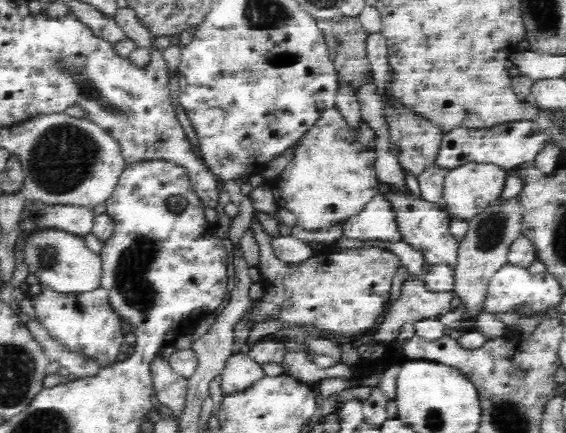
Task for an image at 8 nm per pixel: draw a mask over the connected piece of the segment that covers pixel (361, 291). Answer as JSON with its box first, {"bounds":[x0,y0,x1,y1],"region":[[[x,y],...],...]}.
{"bounds":[240,218,399,341],"region":[[[252,218],[251,227],[256,242],[259,246],[260,258],[258,269],[260,269],[260,283],[264,294],[260,300],[251,300],[249,308],[243,313],[240,322],[245,322],[252,329],[254,324],[278,320],[282,324],[296,324],[296,326],[308,326],[314,332],[328,330],[337,338],[350,338],[357,341],[372,330],[372,326],[381,316],[386,302],[391,297],[390,289],[393,277],[399,268],[399,260],[394,253],[380,247],[360,247],[350,250],[336,250],[334,247],[326,249],[324,246],[310,258],[304,258],[302,262],[282,262],[278,258],[270,243],[270,237],[258,227],[256,218]]]}

